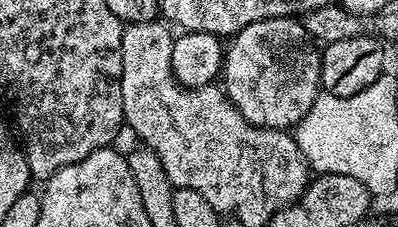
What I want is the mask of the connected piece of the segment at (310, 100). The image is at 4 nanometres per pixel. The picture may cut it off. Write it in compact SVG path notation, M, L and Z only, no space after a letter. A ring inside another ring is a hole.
M279 16L250 22L227 41L222 69L224 93L246 122L259 128L295 129L321 95L321 55L299 19Z

